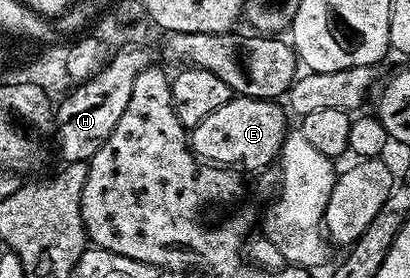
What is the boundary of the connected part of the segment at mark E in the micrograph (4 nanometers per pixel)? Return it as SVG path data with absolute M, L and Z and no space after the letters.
M232 96L231 101L225 103L225 107L217 107L217 111L205 115L205 119L201 119L201 123L197 123L197 127L190 130L191 151L204 162L220 167L262 171L278 158L279 149L289 130L286 116L288 114L278 100Z

